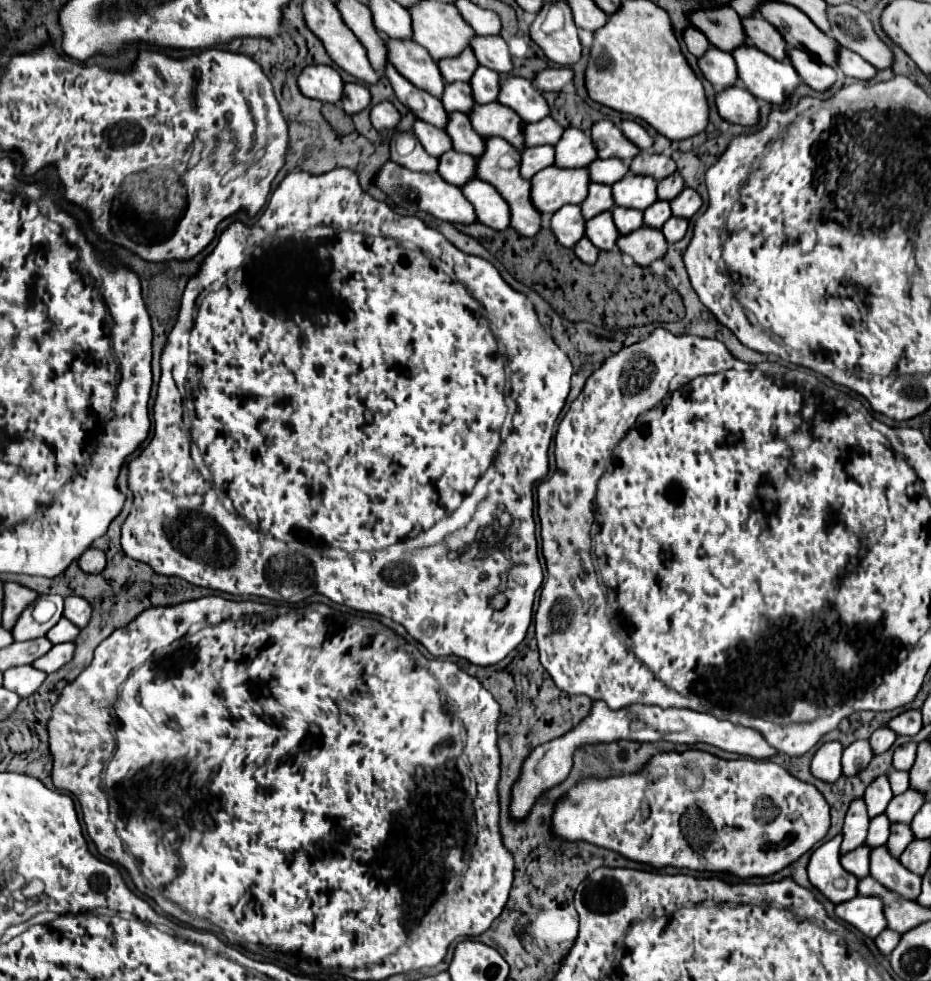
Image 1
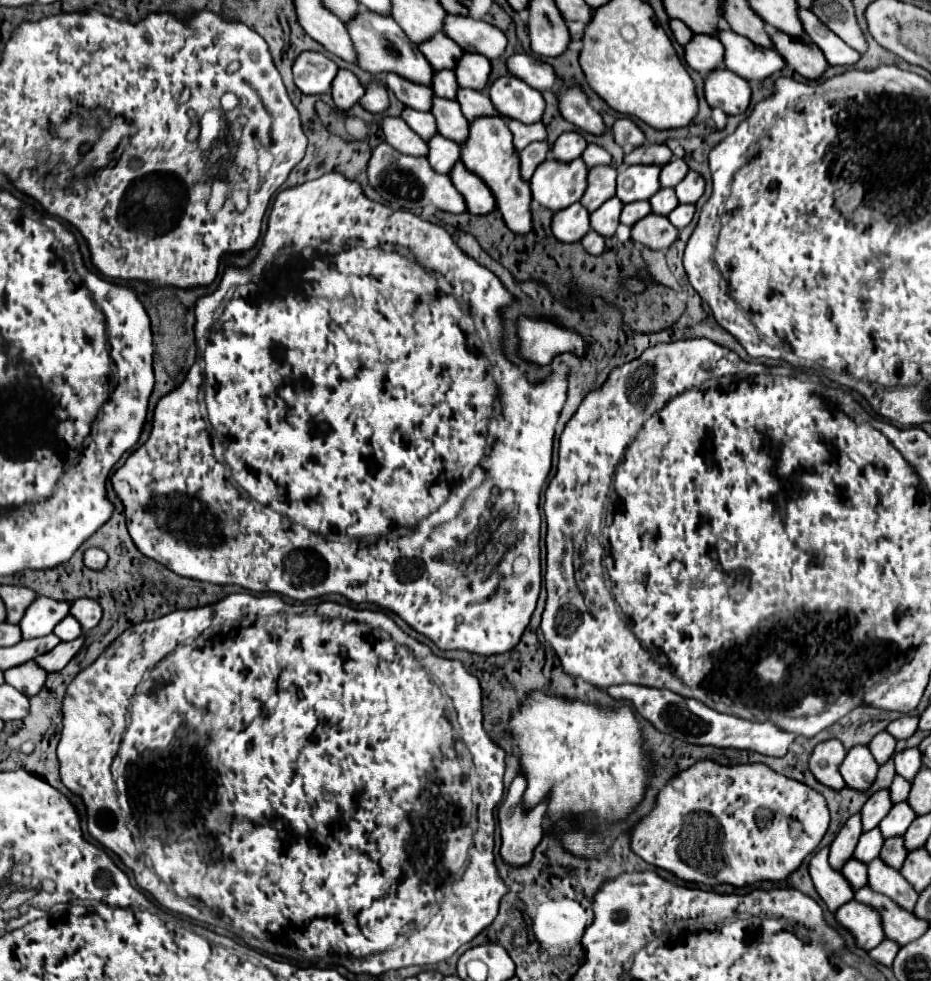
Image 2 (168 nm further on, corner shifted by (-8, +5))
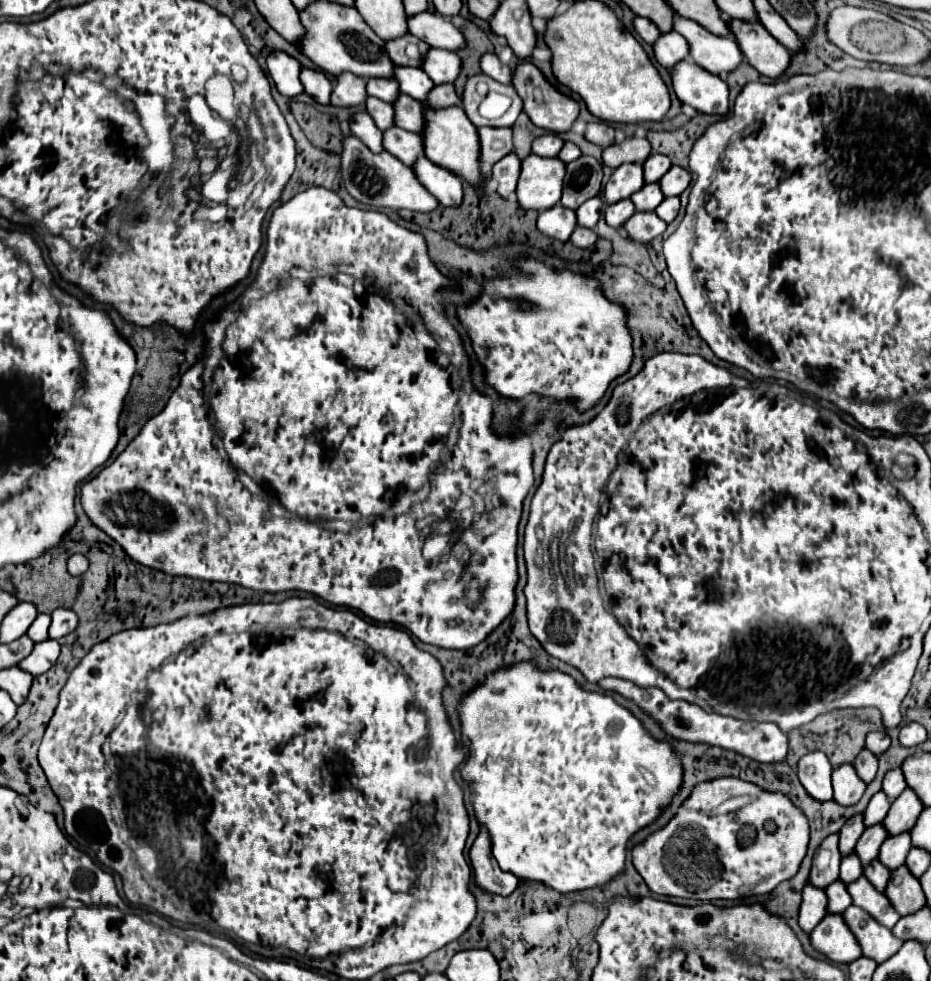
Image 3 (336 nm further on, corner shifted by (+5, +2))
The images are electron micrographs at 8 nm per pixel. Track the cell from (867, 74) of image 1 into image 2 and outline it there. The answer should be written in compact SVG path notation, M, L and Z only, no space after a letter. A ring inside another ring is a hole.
M801 9L799 17L803 17L803 25L807 25L807 35L819 49L823 49L823 55L827 57L829 65L855 65L861 59L861 53L847 47L843 39L839 39L819 17L815 17L809 9Z

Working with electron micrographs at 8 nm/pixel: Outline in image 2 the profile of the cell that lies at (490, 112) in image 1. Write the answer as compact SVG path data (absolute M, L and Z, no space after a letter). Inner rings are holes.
M459 89L457 101L463 109L463 115L469 121L475 121L479 117L501 117L501 113L491 103L489 95L485 91L473 91L473 89Z

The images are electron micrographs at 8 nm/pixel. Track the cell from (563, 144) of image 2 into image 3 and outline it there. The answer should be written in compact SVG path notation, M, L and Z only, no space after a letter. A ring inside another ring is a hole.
M544 134L532 142L532 152L538 156L544 156L544 158L554 158L554 156L558 156L562 144L564 144L564 140L558 134Z

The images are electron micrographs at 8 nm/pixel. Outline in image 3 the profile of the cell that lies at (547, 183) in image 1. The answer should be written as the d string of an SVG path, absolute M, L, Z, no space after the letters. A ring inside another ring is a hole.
M530 154L522 160L522 170L518 178L518 204L526 210L548 210L560 202L562 178L566 164L558 158L542 158Z

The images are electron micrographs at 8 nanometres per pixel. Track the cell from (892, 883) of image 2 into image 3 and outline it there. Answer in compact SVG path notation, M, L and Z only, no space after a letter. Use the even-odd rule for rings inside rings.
M860 876L854 884L850 884L850 886L848 886L848 892L850 892L852 900L854 900L854 906L866 910L866 912L868 912L876 922L880 922L882 926L886 926L886 928L894 928L894 924L900 920L898 912L894 912L894 908L892 908L892 904L890 904L890 900L888 900L882 892L878 894L876 888L866 880L866 876Z

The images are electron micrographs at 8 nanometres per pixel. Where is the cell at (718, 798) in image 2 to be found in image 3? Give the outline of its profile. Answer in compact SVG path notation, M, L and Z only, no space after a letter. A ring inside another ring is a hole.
M718 778L698 784L678 814L648 840L632 850L632 862L648 888L660 896L680 896L692 900L736 900L746 896L770 894L780 882L798 872L808 848L808 820L782 794L762 792L756 784L738 778ZM764 820L774 820L778 830L768 834Z

